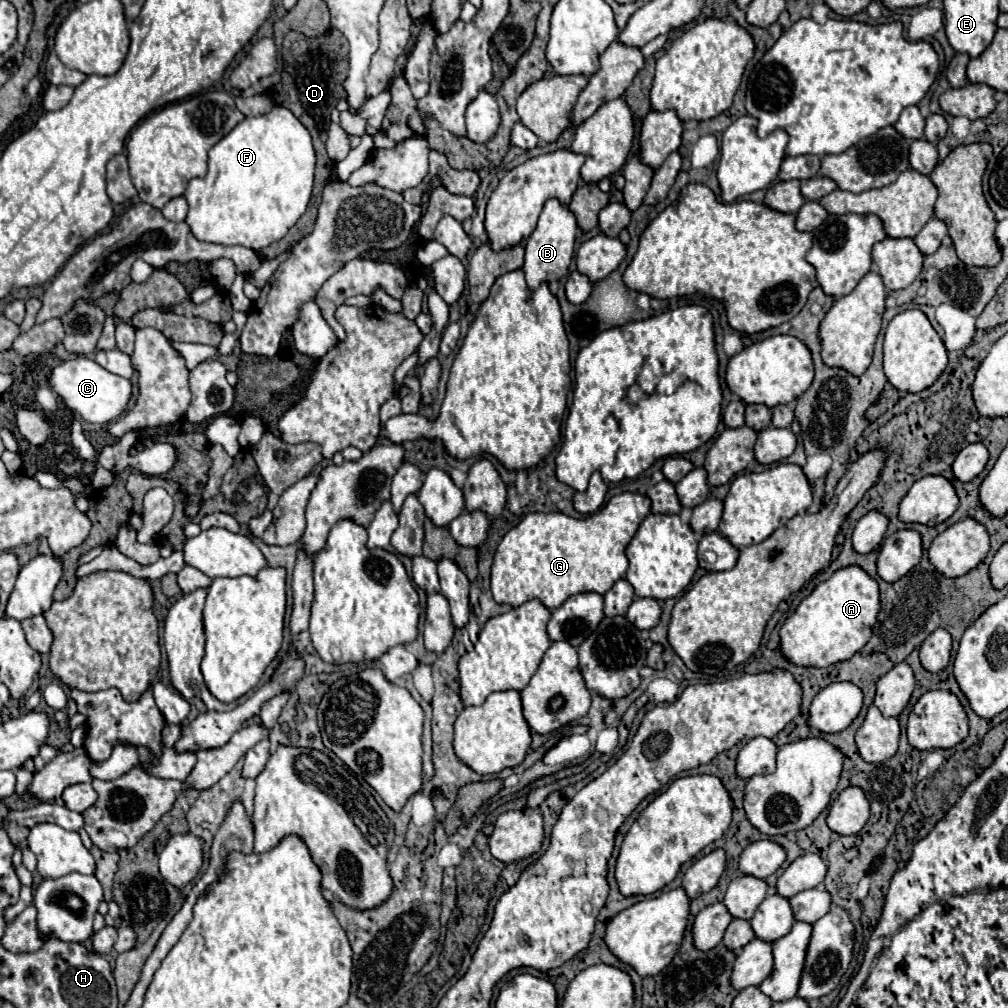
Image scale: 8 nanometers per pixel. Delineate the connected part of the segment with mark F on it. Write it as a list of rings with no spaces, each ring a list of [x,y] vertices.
[[[284,106],[244,118],[208,152],[208,172],[188,182],[186,222],[202,242],[240,244],[260,250],[286,232],[306,212],[312,194],[316,155],[306,126]]]

